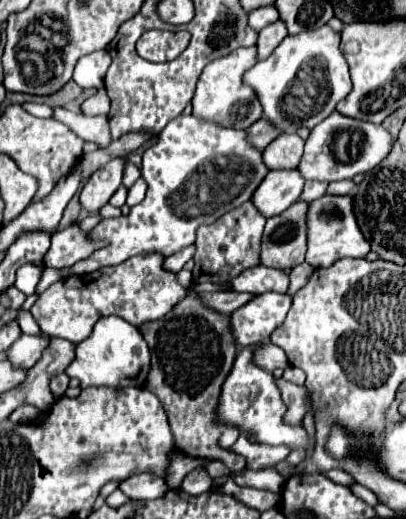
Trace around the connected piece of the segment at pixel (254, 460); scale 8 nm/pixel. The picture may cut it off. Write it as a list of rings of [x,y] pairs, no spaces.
[[[243,436],[237,438],[237,442],[227,448],[227,450],[233,450],[237,454],[241,454],[245,460],[247,460],[247,468],[249,470],[263,470],[263,468],[269,468],[269,466],[275,466],[277,462],[285,460],[289,450],[283,446],[261,446],[261,444],[249,444],[247,440],[243,442]]]

